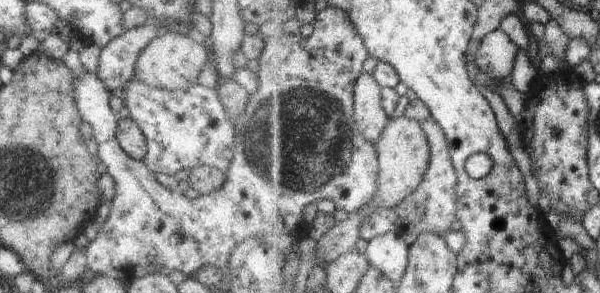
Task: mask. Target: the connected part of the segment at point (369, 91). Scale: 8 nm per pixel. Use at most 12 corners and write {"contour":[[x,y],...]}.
{"contour":[[374,74],[356,84],[355,119],[377,144],[391,122]]}

